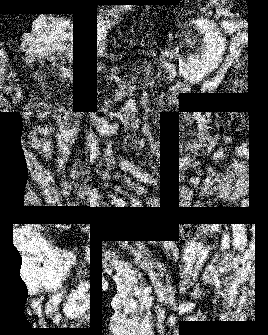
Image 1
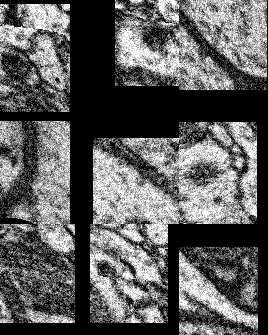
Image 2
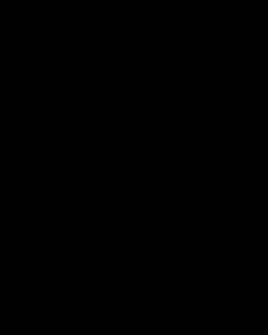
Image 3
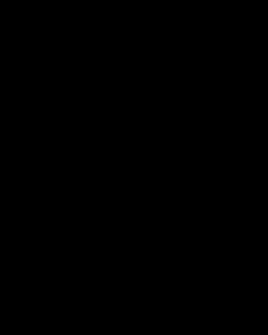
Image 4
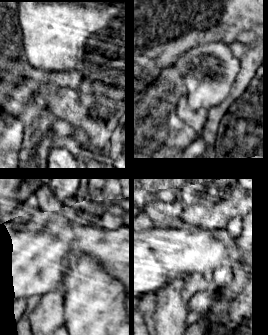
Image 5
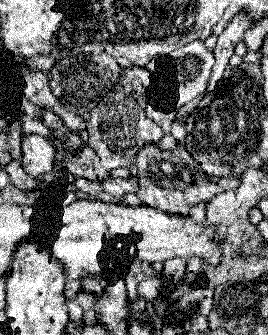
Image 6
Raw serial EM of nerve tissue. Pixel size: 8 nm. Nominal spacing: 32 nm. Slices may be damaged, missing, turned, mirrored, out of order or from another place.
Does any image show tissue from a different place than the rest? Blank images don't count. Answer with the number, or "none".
2

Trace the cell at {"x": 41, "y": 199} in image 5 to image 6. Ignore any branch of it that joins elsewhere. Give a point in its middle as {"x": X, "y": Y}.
{"x": 21, "y": 179}

